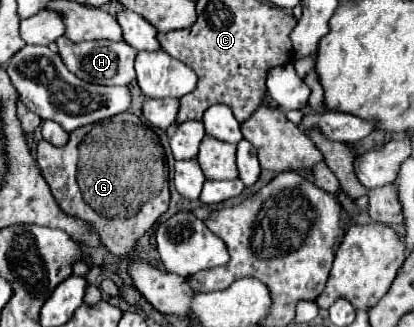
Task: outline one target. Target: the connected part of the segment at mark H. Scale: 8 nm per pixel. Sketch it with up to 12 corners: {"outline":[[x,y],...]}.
{"outline":[[57,39],[79,79],[129,85],[137,55],[125,41]]}

